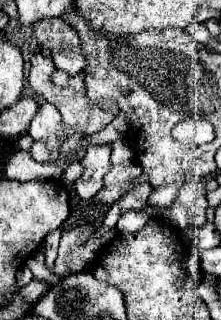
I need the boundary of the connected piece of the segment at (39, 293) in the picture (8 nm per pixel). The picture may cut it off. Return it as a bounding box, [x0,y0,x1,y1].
[20,278,50,304]

